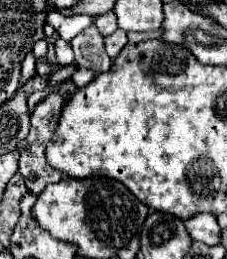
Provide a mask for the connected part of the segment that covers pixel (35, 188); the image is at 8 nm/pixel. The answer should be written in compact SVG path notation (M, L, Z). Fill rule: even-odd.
M58 92L50 94L50 96L44 98L42 102L38 102L36 108L34 108L34 112L32 112L32 128L30 128L30 134L26 136L26 140L22 140L22 142L18 144L18 152L20 152L20 156L18 156L18 166L20 166L20 170L18 170L18 172L24 176L28 190L30 190L32 194L36 194L36 196L38 196L48 184L54 184L54 182L60 182L60 180L62 180L62 172L58 172L58 170L54 170L54 168L48 166L48 162L46 162L46 158L44 158L44 150L46 150L46 146L48 146L48 142L50 142L50 138L52 138L52 134L54 134L54 130L56 130L56 126L58 126L60 110L64 108L64 104L66 104L66 100L64 100L62 94L58 94Z

